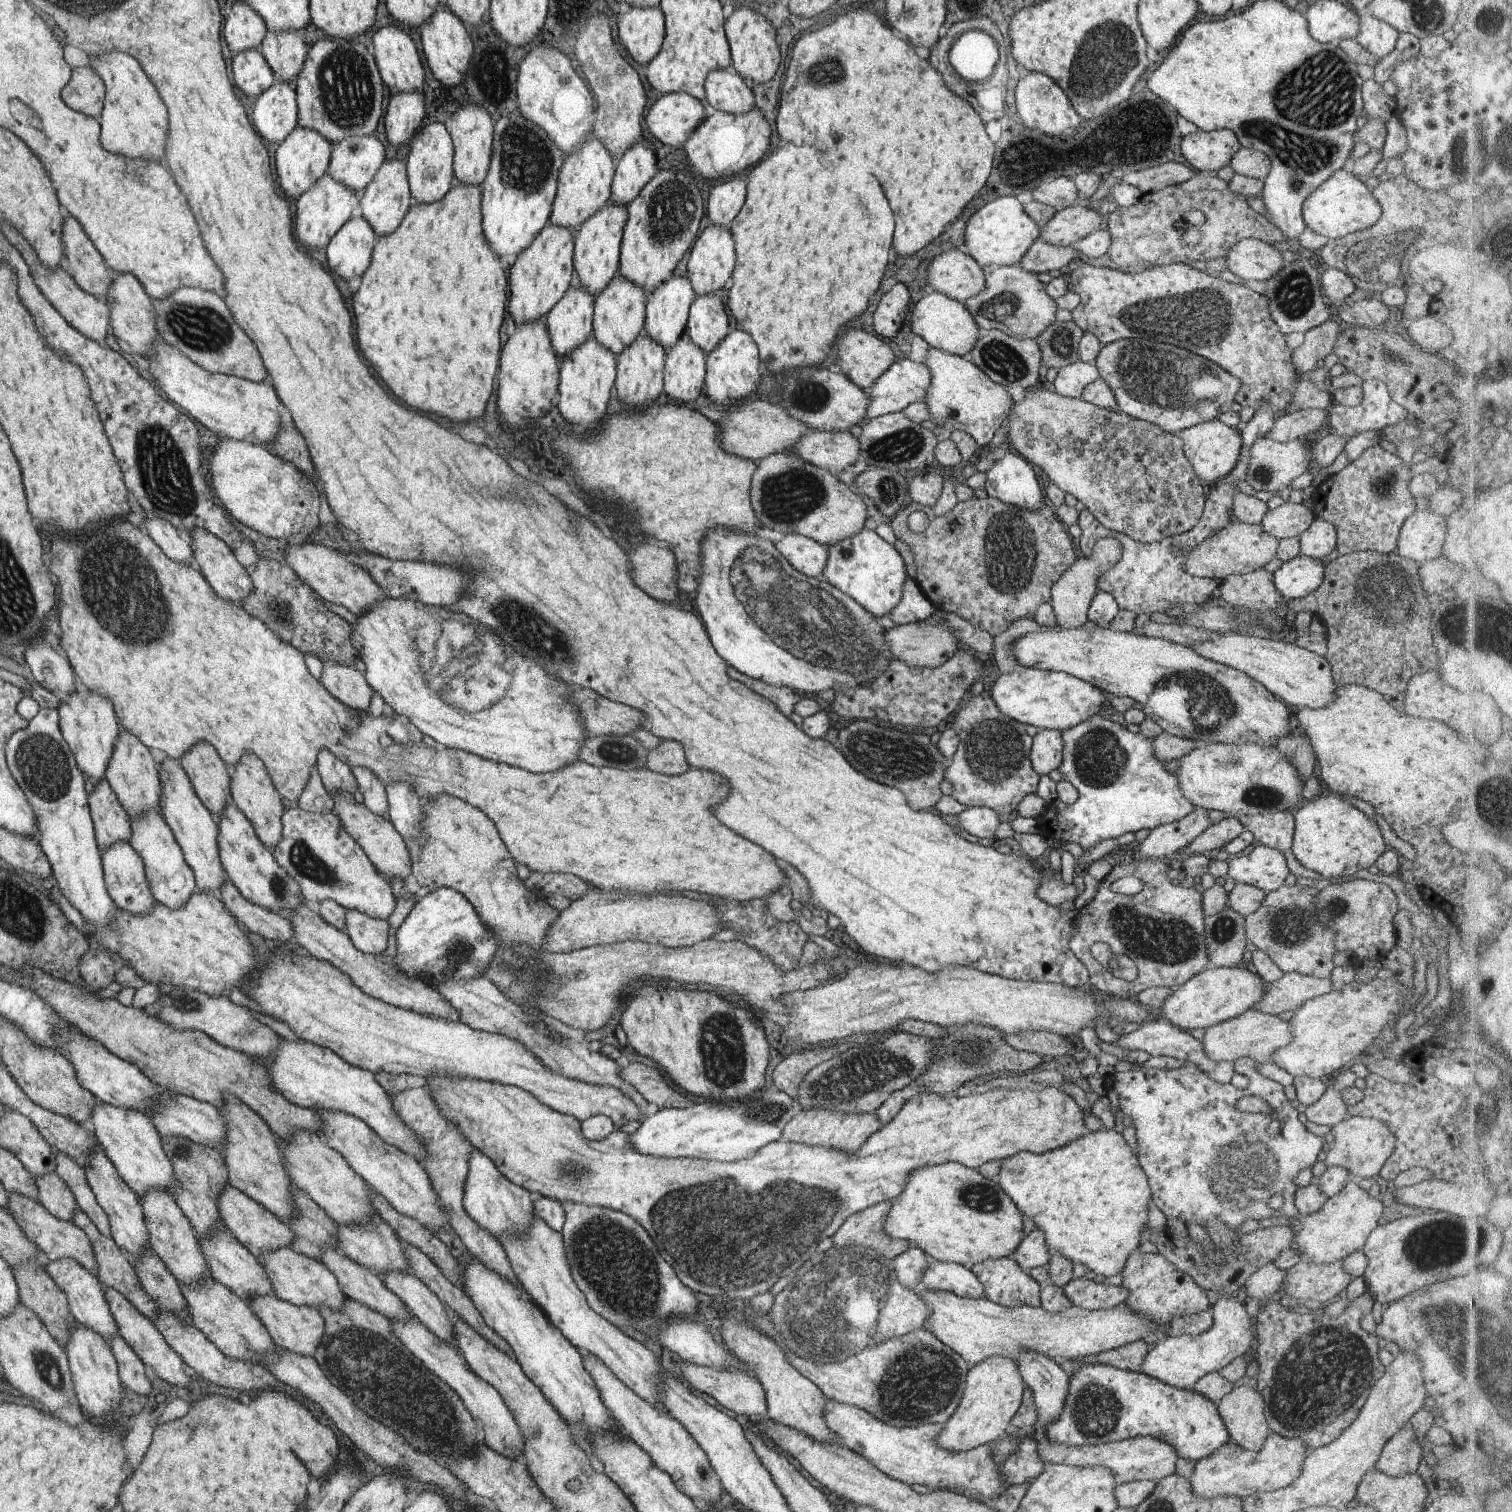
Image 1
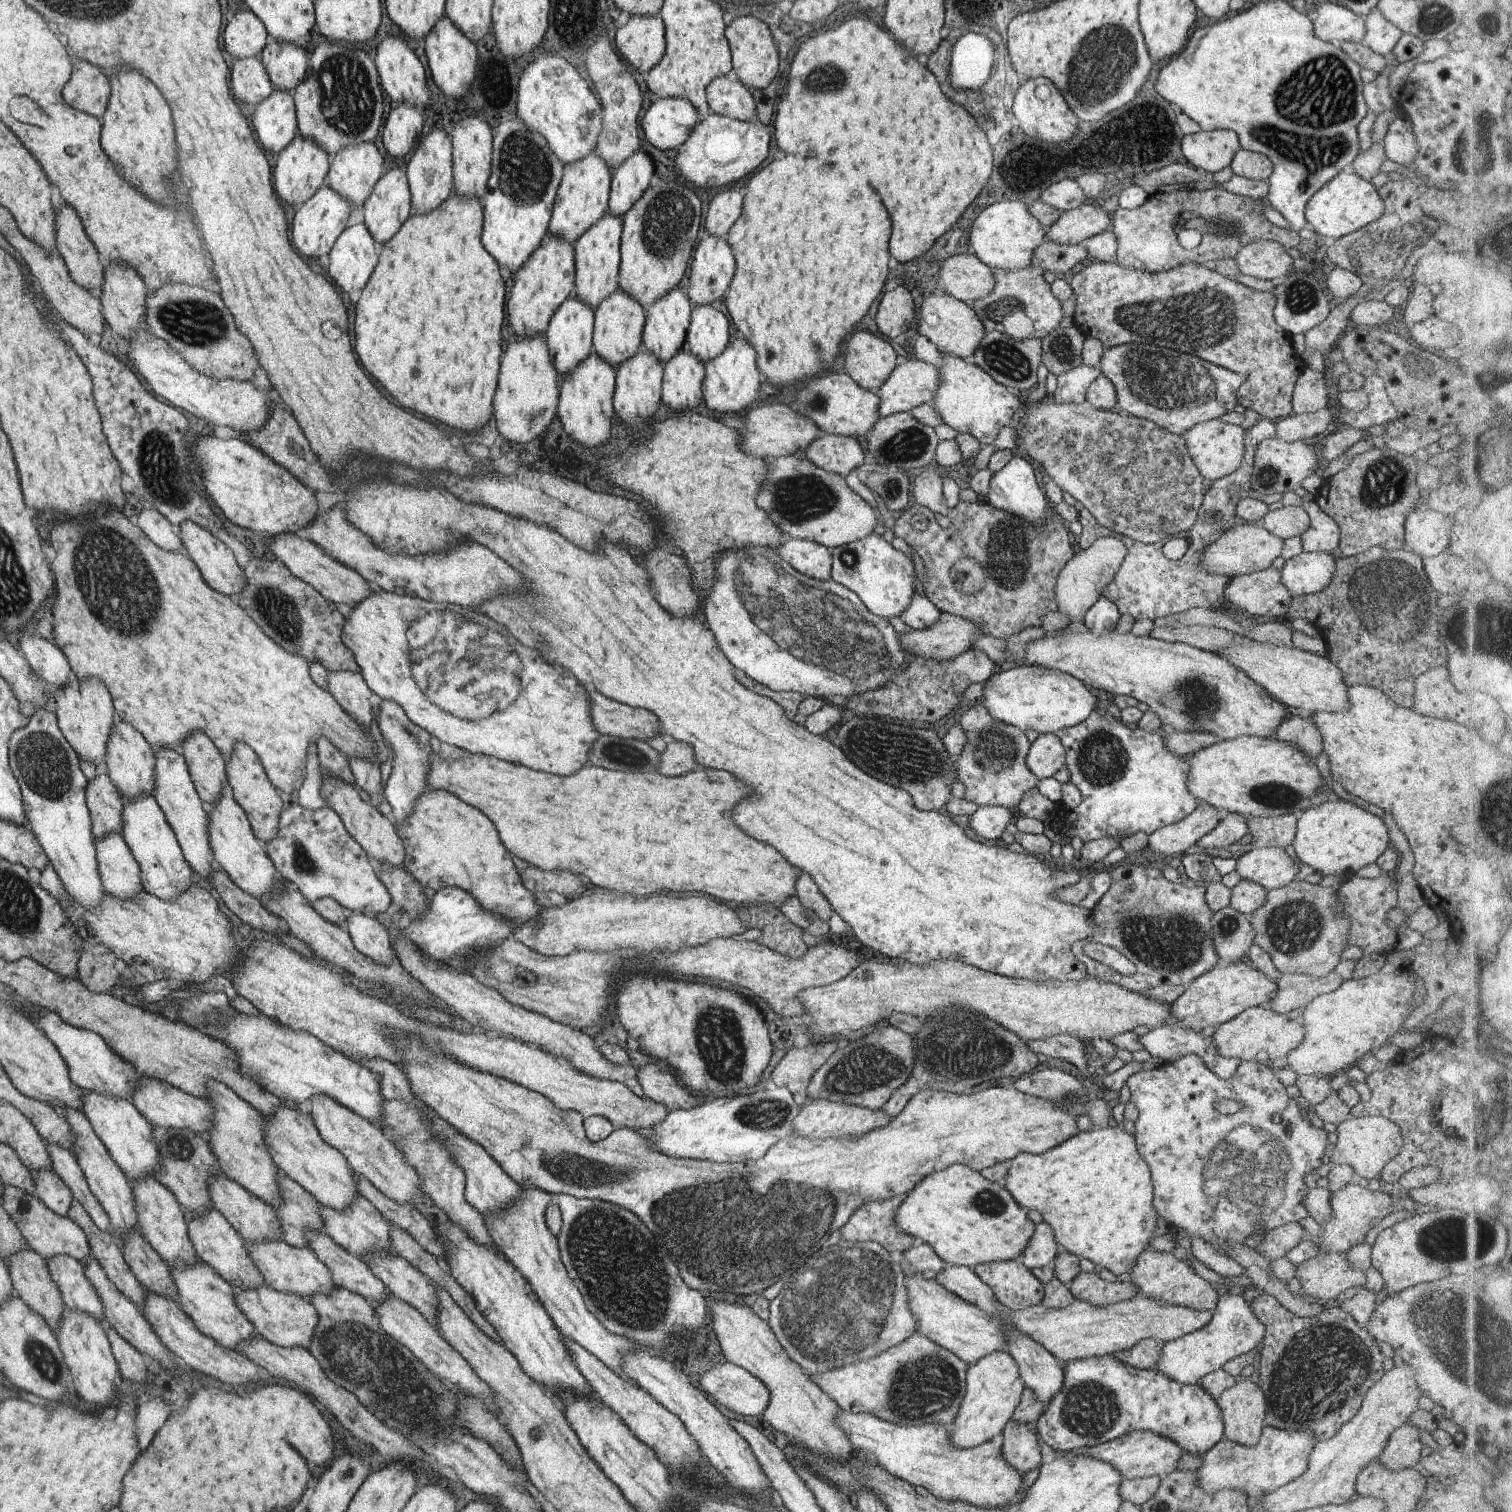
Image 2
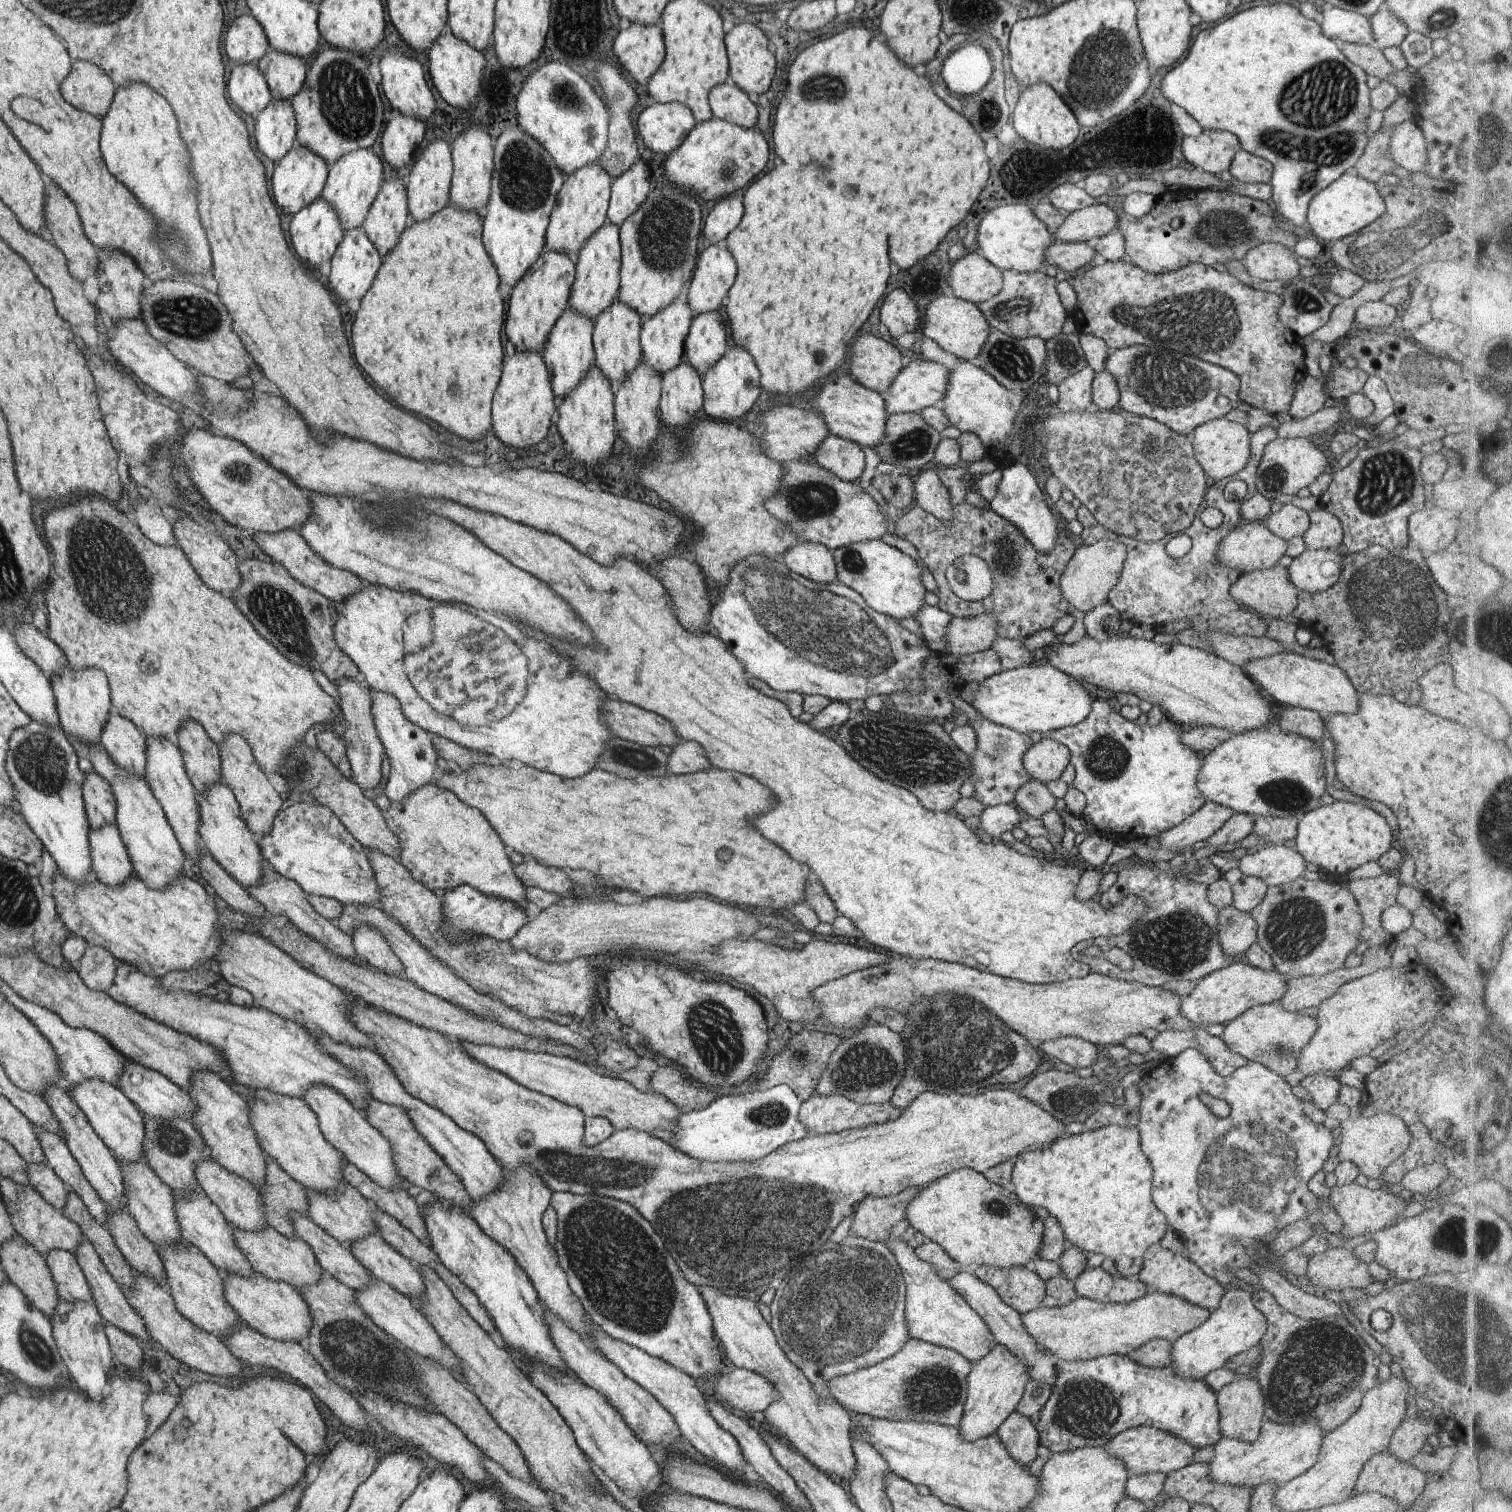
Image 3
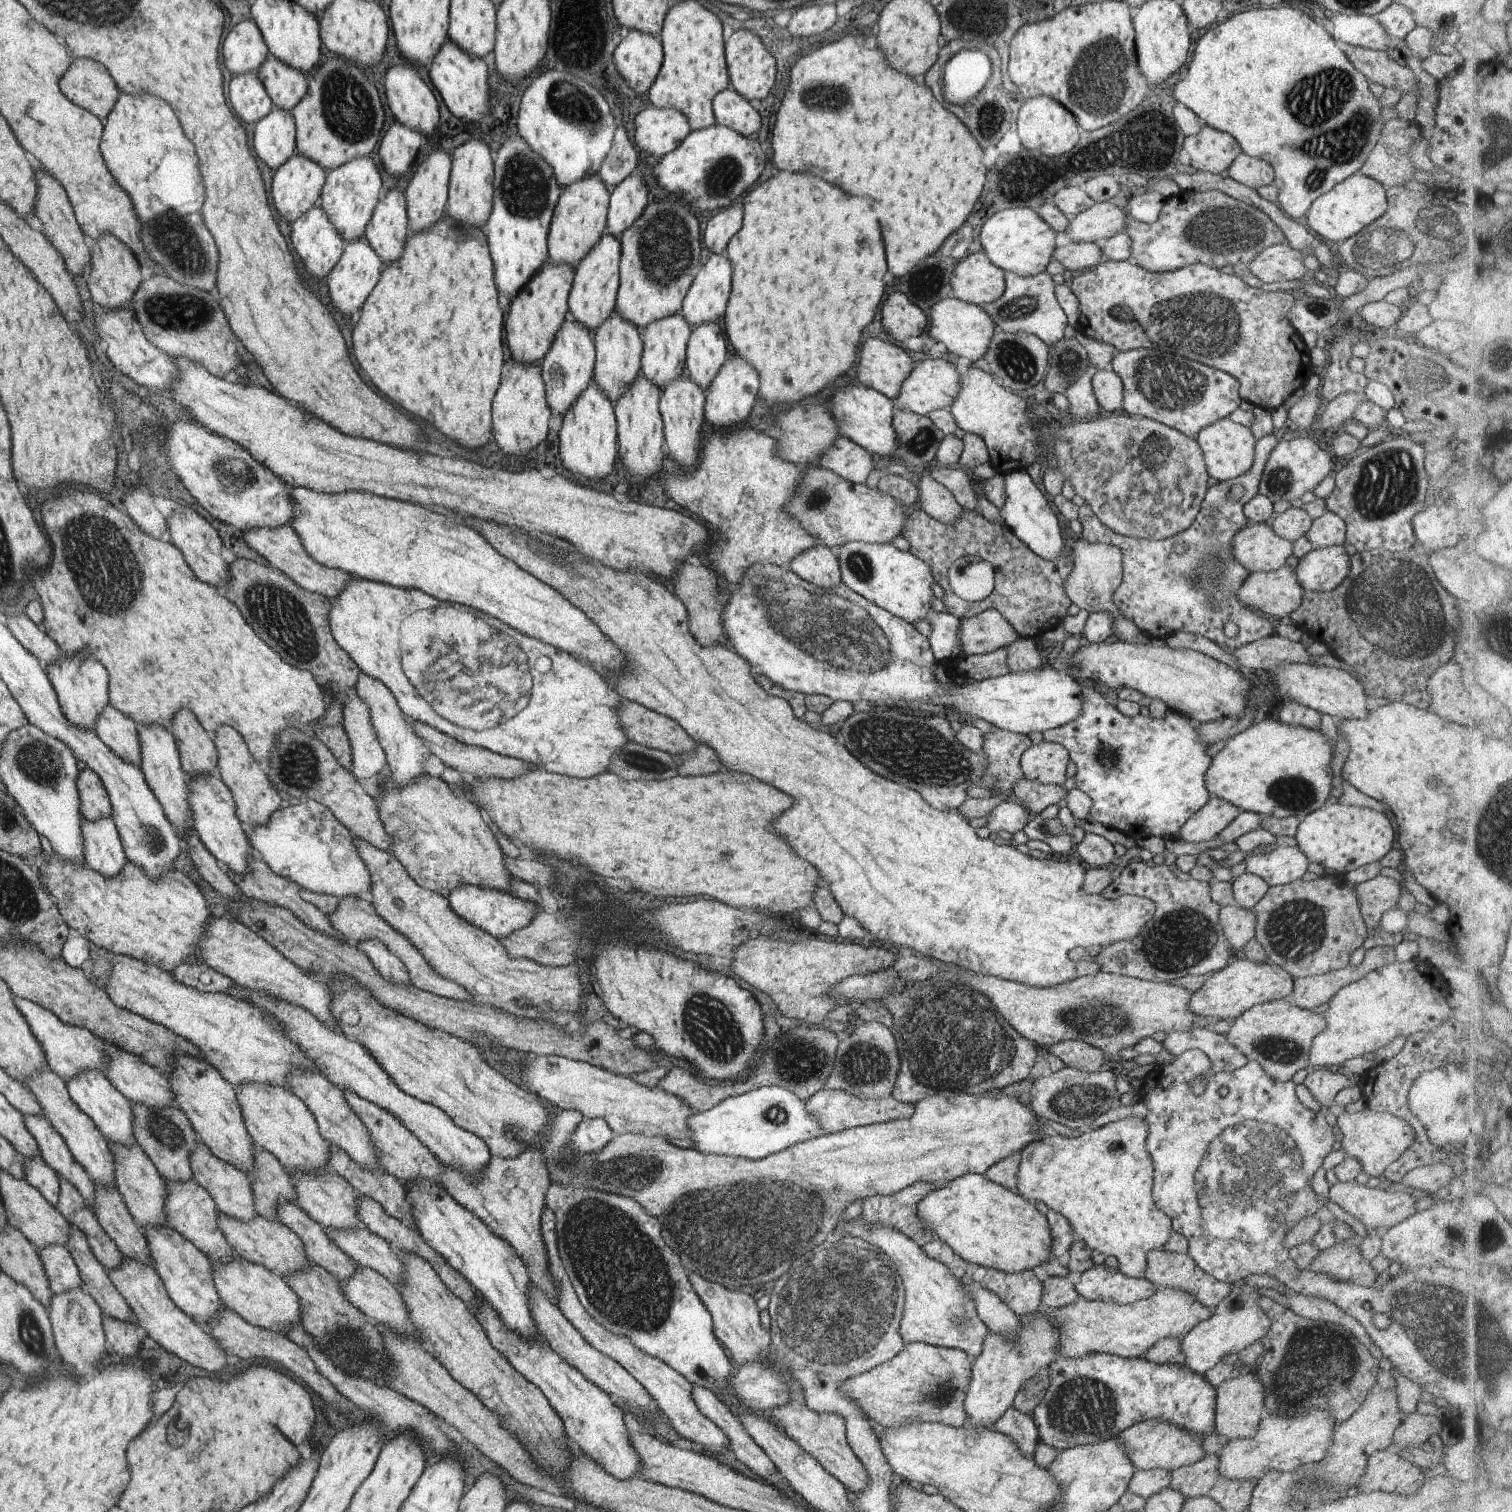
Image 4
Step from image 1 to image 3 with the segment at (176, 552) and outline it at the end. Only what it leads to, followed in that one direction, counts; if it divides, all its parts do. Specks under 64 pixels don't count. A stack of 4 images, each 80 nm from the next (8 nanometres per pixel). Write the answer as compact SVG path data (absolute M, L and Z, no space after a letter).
M149 499L134 506L134 519L139 530L151 542L158 545L175 545L172 526L161 515L159 507Z

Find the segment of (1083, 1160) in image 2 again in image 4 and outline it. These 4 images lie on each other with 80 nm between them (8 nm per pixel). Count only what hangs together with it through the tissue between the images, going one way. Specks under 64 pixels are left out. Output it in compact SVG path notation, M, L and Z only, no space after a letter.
M1121 1117L1093 1130L1085 1130L1074 1138L1054 1135L1031 1140L1016 1154L1016 1189L1019 1196L1031 1203L1042 1201L1047 1208L1064 1216L1075 1238L1079 1238L1091 1250L1114 1256L1118 1270L1130 1277L1144 1276L1147 1252L1161 1249L1172 1229L1171 1219L1154 1203L1152 1197L1154 1170L1145 1146L1147 1129L1143 1117Z

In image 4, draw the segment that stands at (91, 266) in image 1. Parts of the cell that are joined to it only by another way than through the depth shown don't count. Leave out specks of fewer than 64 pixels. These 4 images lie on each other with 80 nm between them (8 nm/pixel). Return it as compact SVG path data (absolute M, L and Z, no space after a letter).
M38 164L35 166L35 176L38 181L37 198L34 200L33 215L41 222L43 234L48 241L57 249L58 253L65 261L66 270L71 275L81 275L83 266L89 265L89 248L83 242L83 232L77 226L73 218L73 209L71 208L69 197L66 195L66 189L62 187L59 180L52 177L46 170L43 170Z

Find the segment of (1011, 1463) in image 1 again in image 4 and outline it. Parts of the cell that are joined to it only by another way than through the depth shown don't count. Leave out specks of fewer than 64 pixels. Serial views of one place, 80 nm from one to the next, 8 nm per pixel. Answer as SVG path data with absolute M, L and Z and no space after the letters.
M1008 1406L993 1424L993 1430L1010 1436L1024 1455L1033 1455L1033 1448L1039 1442L1038 1432L1031 1414L1019 1412Z

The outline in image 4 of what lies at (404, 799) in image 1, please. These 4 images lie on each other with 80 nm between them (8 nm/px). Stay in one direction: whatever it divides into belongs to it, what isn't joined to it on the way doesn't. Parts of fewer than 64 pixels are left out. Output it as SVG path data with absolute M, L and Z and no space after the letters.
M359 672L354 691L359 700L366 704L370 713L370 725L374 729L374 735L378 743L386 752L387 764L390 770L389 787L400 787L409 781L416 781L421 773L425 773L423 760L428 758L430 752L420 738L415 736L409 720L402 714L393 698L391 691L383 686L380 680L371 678L367 673Z

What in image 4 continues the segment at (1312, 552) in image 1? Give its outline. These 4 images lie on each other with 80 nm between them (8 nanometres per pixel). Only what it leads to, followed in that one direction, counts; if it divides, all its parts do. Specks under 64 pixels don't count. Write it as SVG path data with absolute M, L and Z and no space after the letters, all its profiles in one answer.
M1325 511L1319 518L1312 520L1305 536L1314 544L1314 548L1328 547L1331 545L1342 545L1345 540L1345 531L1344 520L1341 520L1334 512Z

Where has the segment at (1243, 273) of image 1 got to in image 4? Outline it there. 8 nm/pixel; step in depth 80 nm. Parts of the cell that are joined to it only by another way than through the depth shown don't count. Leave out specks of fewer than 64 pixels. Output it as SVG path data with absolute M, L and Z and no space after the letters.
M1285 242L1268 246L1247 264L1250 272L1262 283L1302 280L1309 278L1303 257L1304 254Z

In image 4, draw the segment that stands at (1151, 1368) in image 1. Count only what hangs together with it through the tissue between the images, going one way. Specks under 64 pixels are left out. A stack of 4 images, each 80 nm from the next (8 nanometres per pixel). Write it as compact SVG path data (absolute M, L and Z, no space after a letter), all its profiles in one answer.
M1244 1282L1234 1284L1230 1291L1214 1306L1209 1318L1196 1324L1181 1340L1180 1348L1184 1362L1193 1372L1204 1375L1220 1362L1221 1356L1239 1352L1265 1336L1270 1327L1270 1318L1258 1305L1261 1296Z

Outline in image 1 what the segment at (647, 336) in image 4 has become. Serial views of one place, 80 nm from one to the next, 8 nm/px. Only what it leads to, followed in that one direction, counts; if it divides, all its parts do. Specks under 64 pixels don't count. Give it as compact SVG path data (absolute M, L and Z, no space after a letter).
M671 276L653 292L647 293L644 304L643 331L667 352L686 330L688 308L696 294L685 277Z

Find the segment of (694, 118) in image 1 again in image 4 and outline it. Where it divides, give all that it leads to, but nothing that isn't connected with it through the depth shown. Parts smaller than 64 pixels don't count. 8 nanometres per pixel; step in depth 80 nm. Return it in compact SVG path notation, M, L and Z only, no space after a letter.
M651 105L634 117L633 142L655 158L675 150L690 133L687 119L675 109Z

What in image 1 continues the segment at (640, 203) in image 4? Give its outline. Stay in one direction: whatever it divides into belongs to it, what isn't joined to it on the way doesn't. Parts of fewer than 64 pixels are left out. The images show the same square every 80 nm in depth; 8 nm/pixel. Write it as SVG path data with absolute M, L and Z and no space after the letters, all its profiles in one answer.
M640 138L619 158L611 183L611 204L627 206L658 171L649 143Z

